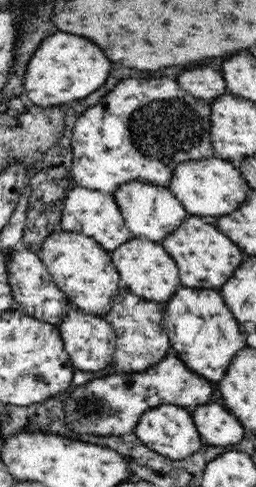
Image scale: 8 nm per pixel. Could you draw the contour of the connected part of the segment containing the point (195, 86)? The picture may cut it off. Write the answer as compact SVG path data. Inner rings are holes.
M201 66L197 70L187 70L179 74L177 84L181 90L189 92L191 96L205 98L206 101L209 101L209 98L212 101L228 92L228 88L225 88L225 80L221 80L221 72L209 66Z

